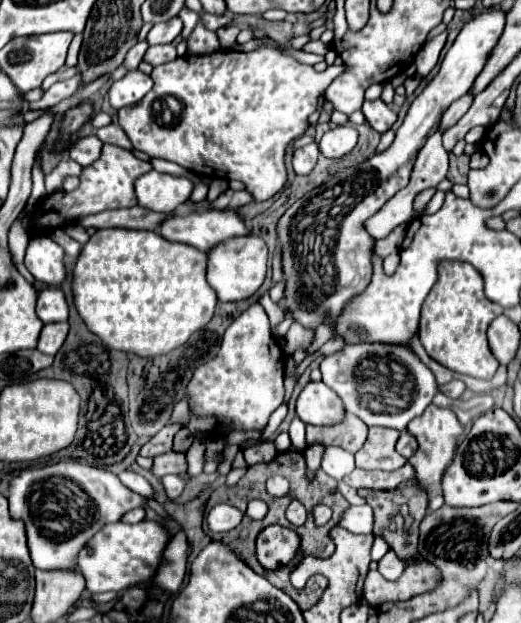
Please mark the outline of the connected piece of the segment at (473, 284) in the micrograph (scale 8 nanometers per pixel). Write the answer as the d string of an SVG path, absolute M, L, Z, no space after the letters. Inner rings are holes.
M441 261L439 279L421 307L419 337L429 357L433 357L437 363L469 377L491 379L499 363L485 343L485 331L501 313L501 305L485 299L483 278L471 263Z

